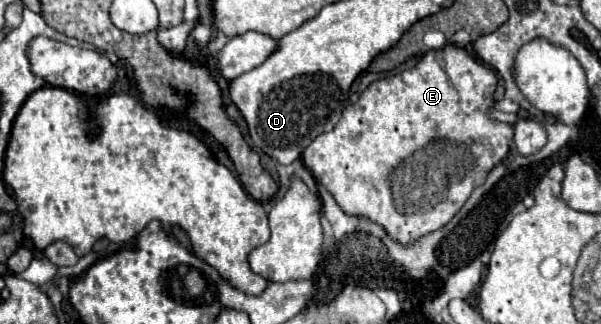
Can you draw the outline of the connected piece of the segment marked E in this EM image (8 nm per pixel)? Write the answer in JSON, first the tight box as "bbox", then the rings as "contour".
{"bbox":[302,44,512,244],"contour":[[[448,44],[442,50],[430,50],[416,68],[372,82],[358,102],[344,108],[332,132],[324,132],[312,140],[302,154],[302,162],[348,216],[368,216],[368,220],[380,224],[398,244],[414,244],[420,236],[446,226],[472,190],[508,154],[506,136],[512,136],[512,124],[496,122],[488,116],[488,108],[494,104],[492,94],[496,82],[498,78],[490,66],[474,60],[458,46]]]}

